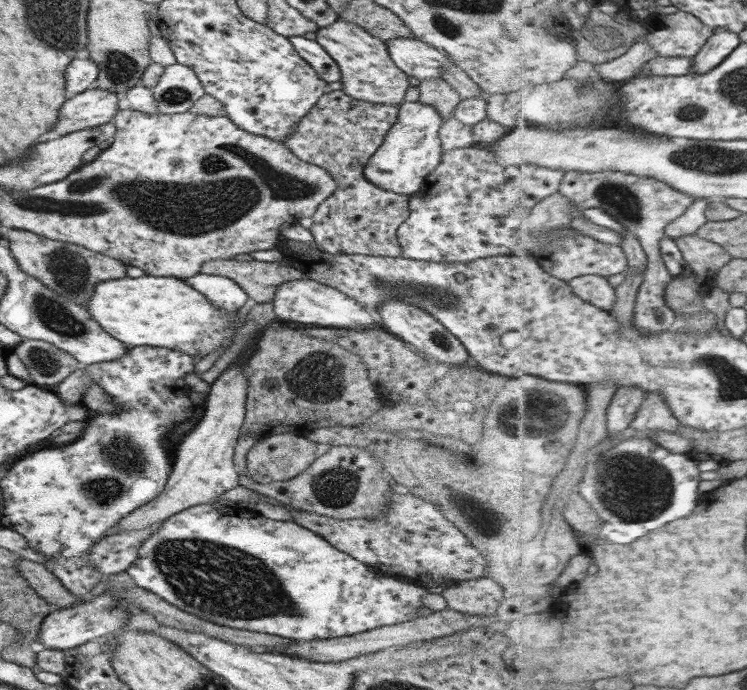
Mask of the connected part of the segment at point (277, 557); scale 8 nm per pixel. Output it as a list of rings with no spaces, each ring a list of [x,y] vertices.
[[[210,503],[182,510],[162,522],[141,544],[128,573],[141,590],[149,590],[200,618],[252,632],[266,632],[290,640],[326,640],[350,637],[417,618],[428,588],[394,577],[378,576],[349,554],[294,522],[278,522],[233,510],[222,513]]]

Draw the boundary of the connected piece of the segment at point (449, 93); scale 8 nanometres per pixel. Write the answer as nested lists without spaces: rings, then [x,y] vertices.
[[[422,79],[419,85],[419,100],[422,104],[436,107],[443,116],[443,120],[449,119],[453,110],[462,101],[458,92],[444,79]]]

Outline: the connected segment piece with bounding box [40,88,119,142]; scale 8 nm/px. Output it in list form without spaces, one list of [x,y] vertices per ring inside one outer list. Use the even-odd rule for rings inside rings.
[[[93,88],[76,94],[62,104],[52,130],[40,142],[110,123],[118,109],[118,94]]]

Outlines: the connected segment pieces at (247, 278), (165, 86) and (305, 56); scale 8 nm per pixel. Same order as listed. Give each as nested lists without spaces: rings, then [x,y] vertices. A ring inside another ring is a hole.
[[[256,259],[208,261],[202,265],[200,273],[231,278],[258,304],[273,302],[277,286],[283,282],[307,278],[288,262],[263,262]]]
[[[166,66],[158,85],[151,89],[162,114],[180,114],[190,110],[205,91],[196,73],[188,66]]]
[[[294,36],[289,38],[296,53],[310,67],[318,73],[318,76],[329,82],[338,82],[341,79],[339,67],[336,62],[322,49],[322,46],[314,40],[308,40],[303,36]]]

